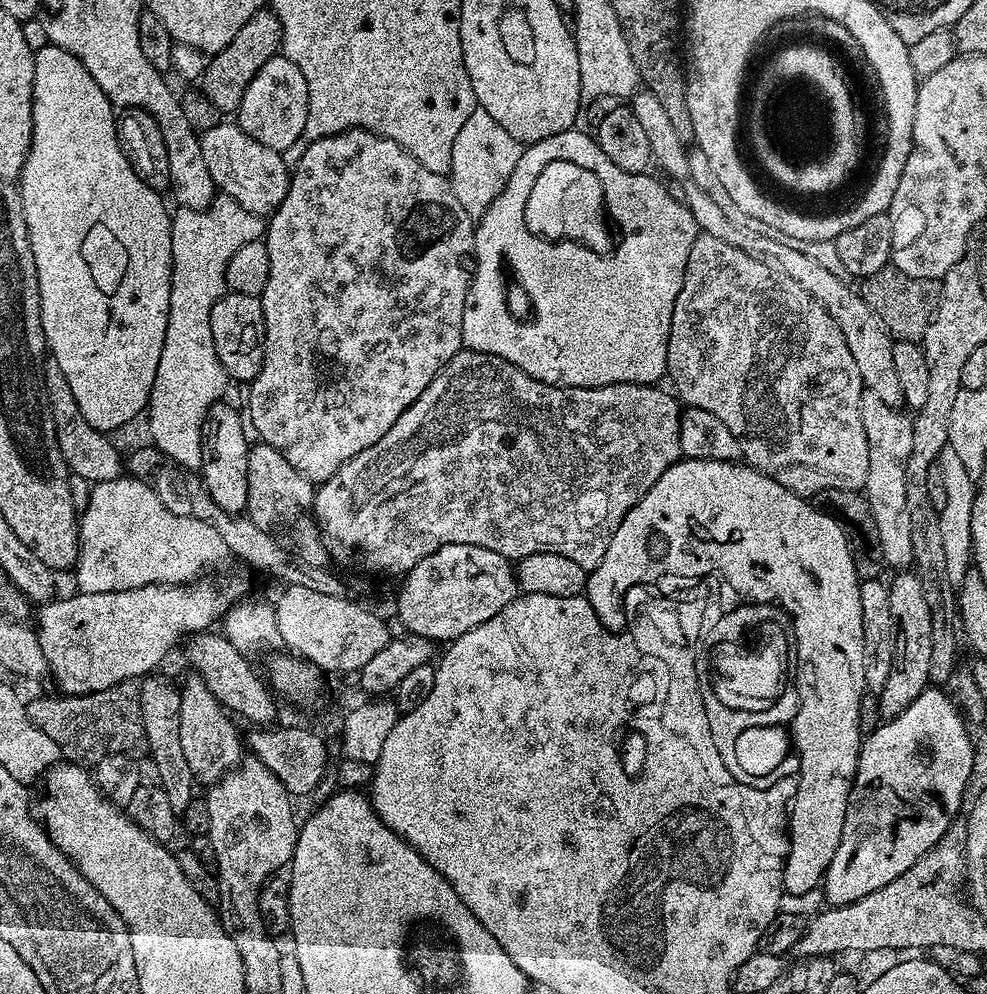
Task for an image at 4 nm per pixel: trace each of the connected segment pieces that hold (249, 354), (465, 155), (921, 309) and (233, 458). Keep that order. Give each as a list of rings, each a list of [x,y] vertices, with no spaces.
[[[231,290],[225,291],[224,296],[210,310],[210,334],[214,334],[214,350],[218,350],[218,362],[222,362],[224,372],[229,381],[244,380],[250,382],[262,370],[264,361],[264,335],[266,334],[266,318],[262,314],[260,297],[250,294],[238,294]]]
[[[477,106],[472,111],[470,118],[466,118],[466,123],[462,125],[458,138],[454,138],[450,173],[454,198],[458,198],[466,214],[474,218],[486,214],[490,202],[494,202],[494,198],[502,194],[510,174],[514,174],[514,166],[518,166],[521,151],[521,144],[510,138],[510,134],[506,134],[506,130],[502,130],[502,126],[498,126],[498,122],[494,122],[494,118],[486,114],[486,110]]]
[[[891,266],[878,270],[878,274],[861,279],[858,284],[860,297],[878,314],[878,318],[888,328],[896,340],[923,341],[932,317],[936,315],[938,284],[935,280],[910,278],[902,270]]]
[[[217,402],[204,420],[204,441],[199,475],[204,475],[202,488],[210,498],[230,513],[243,513],[248,507],[248,449],[250,441],[242,431],[241,409],[232,404]]]

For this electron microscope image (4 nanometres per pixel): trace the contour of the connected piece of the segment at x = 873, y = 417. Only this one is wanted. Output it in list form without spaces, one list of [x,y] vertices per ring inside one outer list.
[[[865,391],[862,398],[862,430],[866,430],[866,442],[870,450],[870,470],[866,474],[862,491],[870,502],[870,514],[874,514],[874,522],[878,525],[878,542],[882,542],[884,563],[889,569],[896,568],[892,570],[911,569],[914,554],[914,546],[910,546],[910,513],[906,507],[906,462],[914,446],[914,434],[912,420],[904,417],[902,413],[900,408],[886,406],[886,402]]]

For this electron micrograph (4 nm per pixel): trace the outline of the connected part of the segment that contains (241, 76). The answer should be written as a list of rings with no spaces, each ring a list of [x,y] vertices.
[[[261,10],[254,14],[254,18],[250,18],[250,22],[246,22],[246,26],[242,26],[242,30],[238,30],[238,34],[234,34],[234,38],[230,38],[221,52],[209,59],[202,77],[202,91],[220,113],[232,114],[240,107],[242,94],[246,86],[250,86],[254,74],[258,74],[258,70],[262,70],[262,66],[266,66],[266,62],[270,62],[270,58],[281,51],[281,38],[282,26],[276,13]]]

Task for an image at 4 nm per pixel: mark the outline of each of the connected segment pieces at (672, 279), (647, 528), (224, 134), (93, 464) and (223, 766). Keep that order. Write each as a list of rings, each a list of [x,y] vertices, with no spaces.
[[[570,130],[570,162],[582,164],[586,168],[592,168],[598,172],[606,186],[606,196],[612,206],[612,212],[624,226],[626,238],[622,240],[620,250],[598,250],[590,246],[588,242],[576,238],[576,256],[474,256],[474,275],[471,277],[468,286],[468,301],[462,310],[462,338],[464,348],[471,350],[475,344],[504,344],[504,352],[497,354],[498,358],[506,358],[518,370],[530,374],[543,384],[550,384],[554,388],[575,387],[574,372],[572,370],[572,359],[574,368],[580,372],[579,387],[582,388],[601,388],[611,384],[650,384],[655,385],[660,379],[665,379],[668,370],[668,339],[670,338],[670,322],[674,318],[674,302],[678,302],[678,290],[682,290],[682,278],[686,274],[686,262],[690,258],[690,246],[694,246],[698,235],[698,229],[694,218],[690,214],[687,204],[676,200],[652,177],[652,174],[642,172],[627,172],[618,170],[606,154],[596,145],[595,139],[580,130]]]
[[[681,458],[671,464],[646,490],[646,494],[633,506],[626,518],[614,530],[614,538],[610,538],[610,546],[606,546],[606,554],[602,554],[602,562],[588,572],[588,587],[586,595],[590,606],[594,606],[594,614],[602,622],[602,626],[613,634],[620,634],[620,592],[632,584],[632,580],[644,580],[644,576],[660,576],[660,572],[708,572],[708,568],[720,568],[740,592],[752,592],[752,596],[780,596],[792,612],[796,612],[796,632],[800,632],[800,656],[808,660],[808,685],[812,692],[808,692],[808,701],[804,704],[804,712],[800,712],[800,724],[796,724],[796,732],[800,732],[800,748],[804,752],[804,768],[798,774],[796,785],[796,799],[790,804],[790,847],[788,859],[784,862],[784,890],[790,894],[806,894],[806,890],[820,888],[826,870],[842,842],[842,826],[846,822],[846,806],[848,795],[852,789],[852,779],[856,776],[856,763],[860,757],[862,731],[860,732],[860,699],[866,696],[864,687],[864,635],[862,634],[862,602],[858,598],[858,589],[861,579],[856,575],[854,558],[850,554],[850,546],[846,542],[846,534],[834,518],[809,502],[796,492],[786,490],[774,478],[762,474],[747,462],[718,462],[717,460],[689,460]]]
[[[221,122],[210,130],[199,133],[202,158],[206,158],[206,170],[214,178],[217,189],[223,195],[234,198],[238,206],[250,210],[255,216],[267,217],[286,198],[290,179],[290,164],[281,153],[262,146],[250,134],[243,132],[235,122]]]
[[[51,362],[44,365],[44,389],[50,402],[50,414],[54,418],[54,430],[58,438],[58,450],[62,450],[62,458],[68,463],[71,475],[95,482],[97,480],[119,480],[125,471],[122,454],[111,444],[105,433],[98,431],[86,418],[82,418],[82,410],[78,410],[78,402],[74,402],[74,393],[70,391],[70,382],[66,382],[66,374]]]
[[[195,672],[181,685],[180,702],[179,737],[182,741],[183,755],[190,766],[195,783],[211,786],[241,763],[242,736],[236,733],[237,721],[213,696],[207,682]]]

